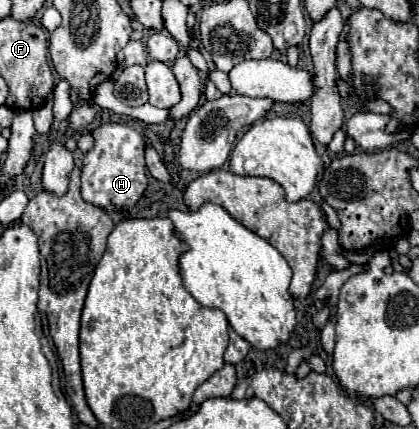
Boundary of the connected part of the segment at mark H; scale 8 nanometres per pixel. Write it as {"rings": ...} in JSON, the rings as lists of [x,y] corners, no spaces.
{"rings":[[[100,124],[92,132],[94,146],[82,160],[82,198],[104,210],[122,210],[136,204],[148,186],[144,166],[144,138],[126,124]]]}

